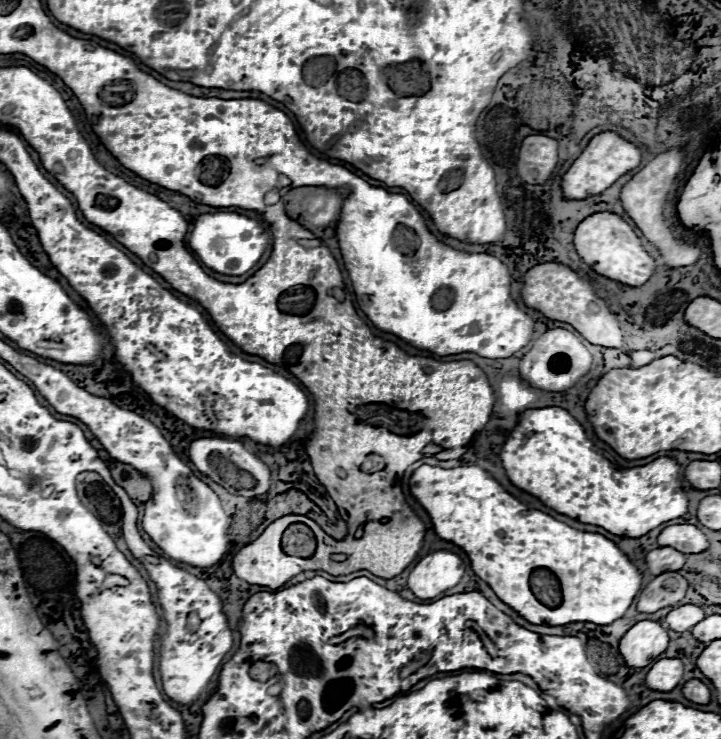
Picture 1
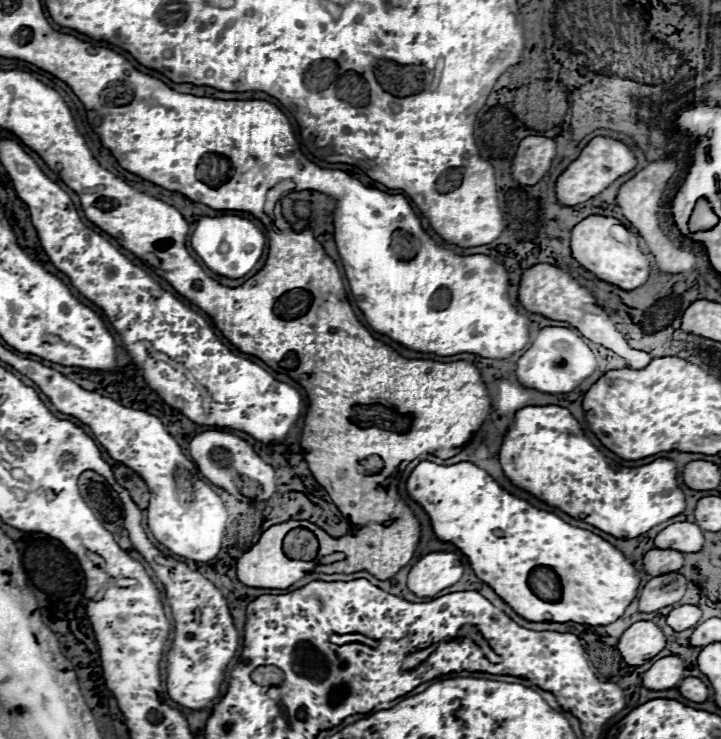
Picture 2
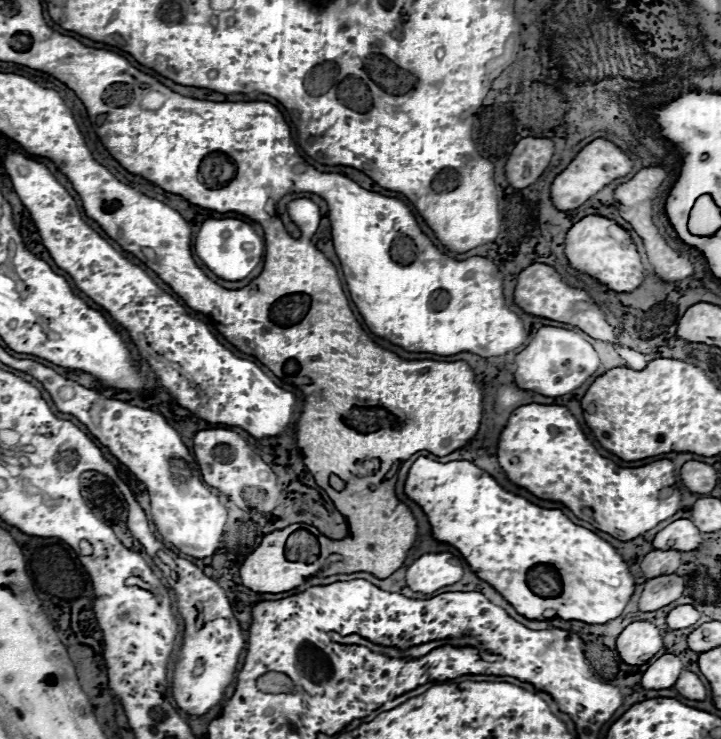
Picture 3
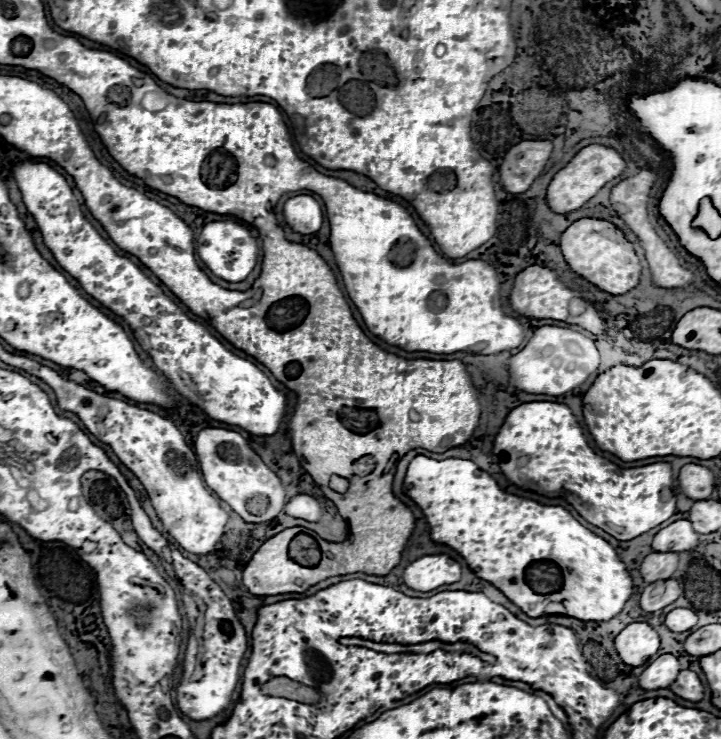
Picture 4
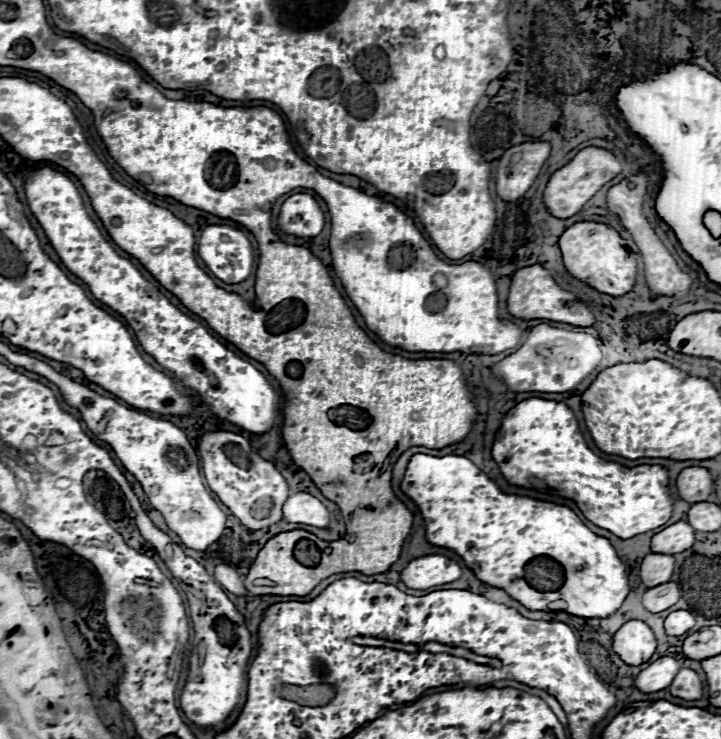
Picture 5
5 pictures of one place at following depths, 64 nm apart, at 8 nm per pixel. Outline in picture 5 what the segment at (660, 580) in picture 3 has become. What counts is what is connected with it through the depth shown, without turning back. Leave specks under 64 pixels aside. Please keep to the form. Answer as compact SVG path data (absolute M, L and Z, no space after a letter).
M676 582L658 584L654 588L648 588L644 594L644 608L650 612L664 612L670 606L674 606L680 600L680 588Z

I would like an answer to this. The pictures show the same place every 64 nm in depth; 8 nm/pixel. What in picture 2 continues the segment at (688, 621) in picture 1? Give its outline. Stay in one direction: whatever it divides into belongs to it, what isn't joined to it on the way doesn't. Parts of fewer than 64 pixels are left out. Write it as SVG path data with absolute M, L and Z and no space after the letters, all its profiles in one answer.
M684 604L684 606L678 606L674 608L668 616L666 616L666 622L672 630L686 630L686 628L692 628L698 624L698 620L702 618L702 610L698 606L692 606L692 604Z

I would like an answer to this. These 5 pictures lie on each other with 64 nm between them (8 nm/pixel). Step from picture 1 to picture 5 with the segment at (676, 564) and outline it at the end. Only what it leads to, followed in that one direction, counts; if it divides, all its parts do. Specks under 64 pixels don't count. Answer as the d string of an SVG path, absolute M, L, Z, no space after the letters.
M648 554L640 566L640 578L646 588L654 588L656 584L670 582L674 574L674 556L668 554Z

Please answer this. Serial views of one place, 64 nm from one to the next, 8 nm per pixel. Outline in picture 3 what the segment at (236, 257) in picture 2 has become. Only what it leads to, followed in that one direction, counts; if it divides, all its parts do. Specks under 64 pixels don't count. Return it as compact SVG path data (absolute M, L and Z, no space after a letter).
M222 218L222 220L206 220L196 236L196 254L200 260L220 278L238 282L246 278L254 266L260 262L262 252L264 252L264 242L262 238L254 232L254 228L242 220L236 218Z

